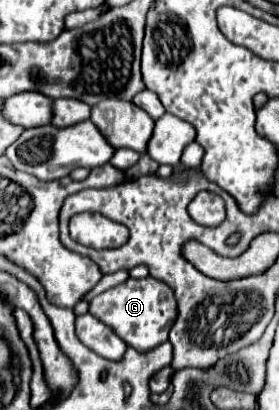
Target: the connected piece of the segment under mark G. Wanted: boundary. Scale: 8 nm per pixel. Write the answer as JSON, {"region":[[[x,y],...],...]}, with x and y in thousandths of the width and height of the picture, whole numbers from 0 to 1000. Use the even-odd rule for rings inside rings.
{"region":[[[541,673],[513,683],[462,678],[434,698],[412,698],[326,732],[319,761],[348,771],[362,785],[398,795],[427,824],[455,834],[455,844],[477,844],[484,854],[548,854],[577,834],[599,829],[606,805],[634,776],[634,732],[620,722],[620,707]]]}

